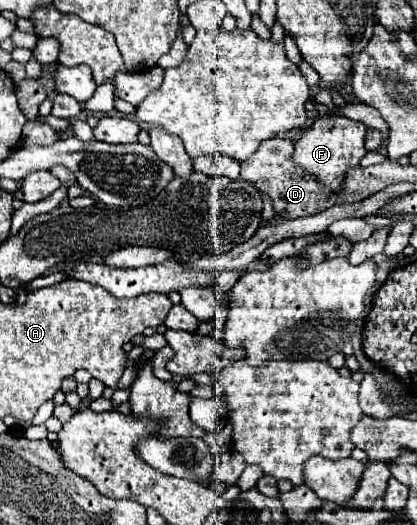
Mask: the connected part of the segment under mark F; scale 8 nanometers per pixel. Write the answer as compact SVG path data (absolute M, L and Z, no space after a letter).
M317 116L311 126L303 128L301 138L295 140L293 162L315 176L319 184L329 186L333 194L339 194L345 188L345 172L349 168L357 168L361 158L367 154L365 136L367 126L363 122L355 122L345 116Z

